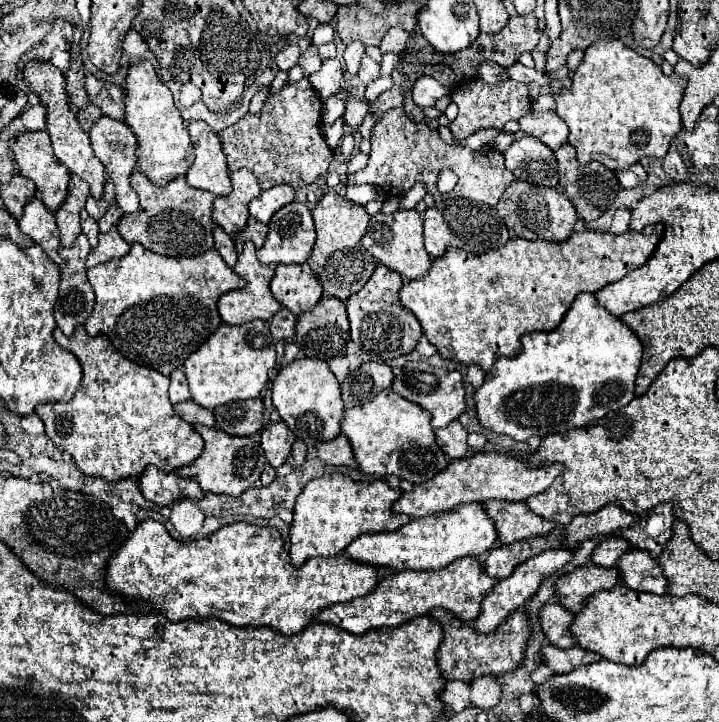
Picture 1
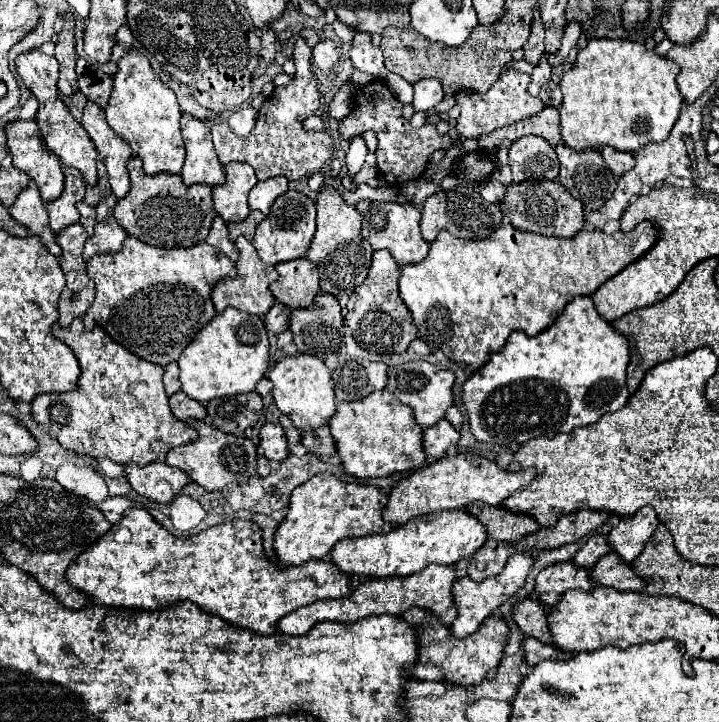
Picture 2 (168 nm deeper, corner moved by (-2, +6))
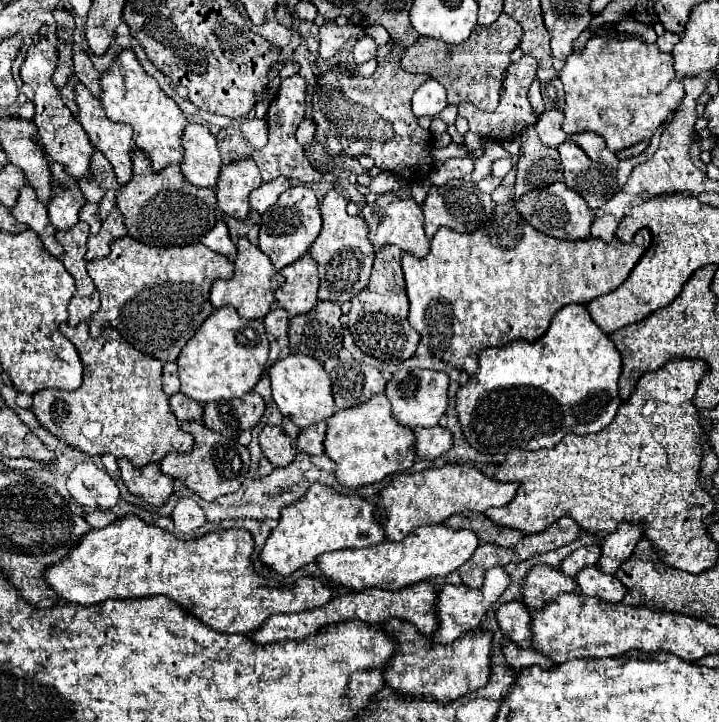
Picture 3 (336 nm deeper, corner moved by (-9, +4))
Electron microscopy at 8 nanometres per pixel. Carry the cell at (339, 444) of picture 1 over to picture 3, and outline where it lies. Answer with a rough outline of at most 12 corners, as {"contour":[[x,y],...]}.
{"contour":[[325,422],[313,424],[295,444],[307,454],[323,454]]}

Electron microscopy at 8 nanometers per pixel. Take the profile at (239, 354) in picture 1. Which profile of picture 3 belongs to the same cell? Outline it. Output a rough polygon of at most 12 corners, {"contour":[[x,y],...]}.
{"contour":[[221,306],[177,358],[197,402],[253,390],[269,354],[261,320]]}

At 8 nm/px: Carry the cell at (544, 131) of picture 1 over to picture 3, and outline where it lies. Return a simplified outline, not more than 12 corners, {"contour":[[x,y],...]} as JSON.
{"contour":[[545,110],[535,124],[541,142],[557,148],[567,134],[563,114]]}

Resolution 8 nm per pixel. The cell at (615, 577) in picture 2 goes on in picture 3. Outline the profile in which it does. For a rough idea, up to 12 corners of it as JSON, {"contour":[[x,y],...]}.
{"contour":[[597,566],[575,576],[579,594],[621,602],[625,586]]}

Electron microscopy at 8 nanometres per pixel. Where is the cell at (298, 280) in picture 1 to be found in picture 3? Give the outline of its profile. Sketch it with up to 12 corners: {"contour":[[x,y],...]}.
{"contour":[[317,262],[285,266],[277,306],[293,316],[317,304]]}

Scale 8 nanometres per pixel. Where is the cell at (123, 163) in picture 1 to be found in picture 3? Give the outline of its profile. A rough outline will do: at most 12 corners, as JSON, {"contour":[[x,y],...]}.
{"contour":[[75,86],[77,122],[111,162],[119,184],[131,178],[129,124],[113,122],[97,98]]}

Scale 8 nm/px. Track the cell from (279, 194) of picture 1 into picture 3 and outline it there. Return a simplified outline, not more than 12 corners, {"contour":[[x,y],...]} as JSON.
{"contour":[[287,178],[263,182],[249,194],[259,214],[289,188]]}

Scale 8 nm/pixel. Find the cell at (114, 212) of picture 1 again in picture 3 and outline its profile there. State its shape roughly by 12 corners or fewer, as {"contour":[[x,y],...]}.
{"contour":[[115,190],[99,202],[99,218],[105,220],[115,208]]}

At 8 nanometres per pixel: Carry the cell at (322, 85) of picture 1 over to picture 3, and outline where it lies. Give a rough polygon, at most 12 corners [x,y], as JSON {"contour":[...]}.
{"contour":[[325,22],[319,28],[321,58],[335,56],[347,38],[365,32],[349,23]]}

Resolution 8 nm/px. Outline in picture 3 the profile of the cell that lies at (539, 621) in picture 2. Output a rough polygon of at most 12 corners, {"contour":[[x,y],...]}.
{"contour":[[523,602],[495,612],[501,632],[519,648],[531,646],[531,614]]}

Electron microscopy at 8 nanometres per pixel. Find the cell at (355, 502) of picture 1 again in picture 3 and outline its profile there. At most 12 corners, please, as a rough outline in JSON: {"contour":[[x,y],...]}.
{"contour":[[323,484],[281,510],[259,560],[289,576],[385,540],[373,504]]}

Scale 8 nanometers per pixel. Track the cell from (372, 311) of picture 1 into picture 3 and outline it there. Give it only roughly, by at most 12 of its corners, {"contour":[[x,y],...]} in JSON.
{"contour":[[401,250],[375,254],[371,282],[351,298],[355,344],[385,362],[411,358]]}

